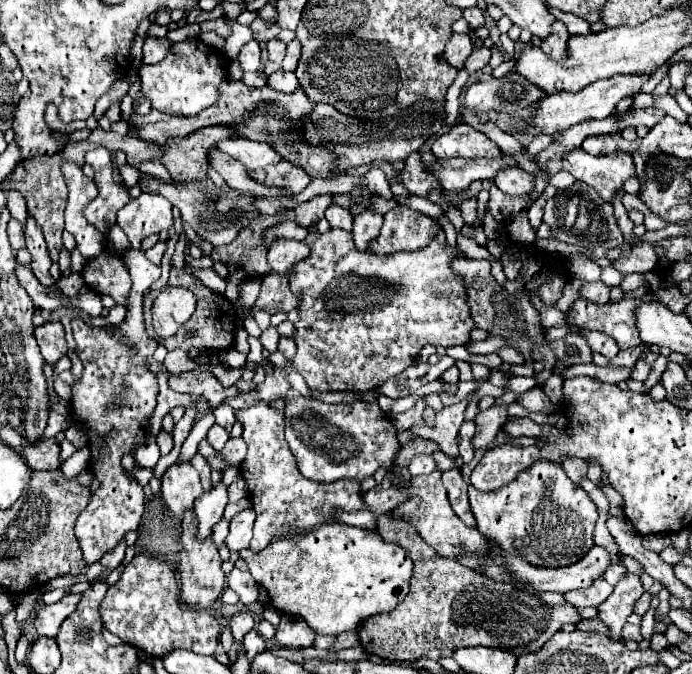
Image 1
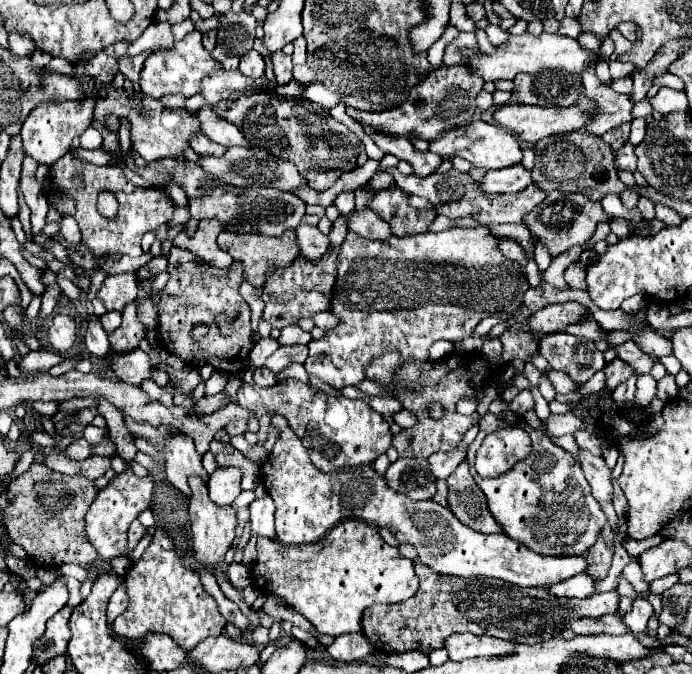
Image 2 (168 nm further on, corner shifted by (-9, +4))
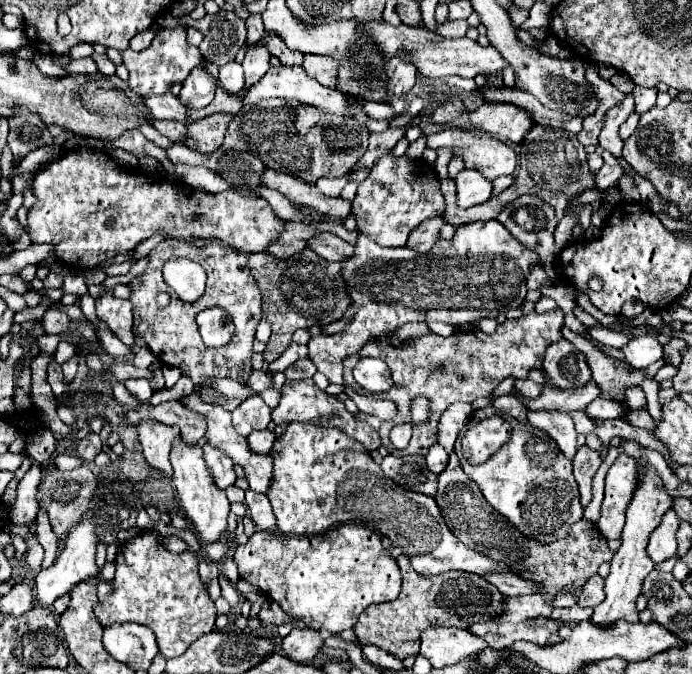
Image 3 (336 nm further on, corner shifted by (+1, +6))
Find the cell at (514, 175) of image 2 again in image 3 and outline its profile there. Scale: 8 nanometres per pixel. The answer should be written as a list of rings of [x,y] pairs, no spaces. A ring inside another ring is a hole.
[[[463,169],[455,177],[457,185],[457,207],[467,209],[471,205],[485,203],[491,195],[491,183],[477,173],[477,169]]]

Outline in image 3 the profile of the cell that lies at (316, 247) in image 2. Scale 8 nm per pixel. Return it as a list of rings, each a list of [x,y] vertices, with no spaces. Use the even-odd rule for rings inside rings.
[[[317,233],[313,241],[309,241],[309,249],[313,249],[317,255],[325,257],[327,261],[345,261],[353,257],[355,249],[351,243],[343,241],[341,237],[333,233]]]

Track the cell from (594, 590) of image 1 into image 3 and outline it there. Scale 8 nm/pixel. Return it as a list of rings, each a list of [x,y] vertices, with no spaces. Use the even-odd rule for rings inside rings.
[[[491,571],[483,575],[485,581],[495,585],[505,597],[519,597],[525,593],[537,593],[539,585],[533,585],[531,581],[525,581],[517,577],[515,573],[505,573],[505,571]]]

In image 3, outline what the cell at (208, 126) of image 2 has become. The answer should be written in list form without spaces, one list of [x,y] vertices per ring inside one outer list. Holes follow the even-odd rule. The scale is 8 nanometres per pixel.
[[[169,91],[163,95],[143,95],[141,101],[143,101],[149,117],[175,119],[175,121],[189,125],[187,117],[185,117],[185,105],[181,105],[181,101],[177,101],[177,97],[173,97]]]

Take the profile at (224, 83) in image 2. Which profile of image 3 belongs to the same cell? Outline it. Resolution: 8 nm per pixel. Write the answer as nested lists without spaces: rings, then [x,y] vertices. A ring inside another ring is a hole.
[[[197,67],[183,81],[179,99],[187,109],[203,109],[213,101],[215,89],[217,89],[217,81],[203,67]]]

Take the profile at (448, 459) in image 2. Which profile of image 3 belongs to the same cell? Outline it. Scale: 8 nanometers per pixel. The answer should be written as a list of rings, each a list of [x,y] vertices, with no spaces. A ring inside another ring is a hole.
[[[433,445],[433,447],[429,449],[429,453],[427,453],[425,459],[427,459],[427,467],[429,467],[435,475],[443,473],[445,467],[447,467],[447,463],[449,463],[449,455],[447,455],[447,451],[445,451],[441,445]]]

